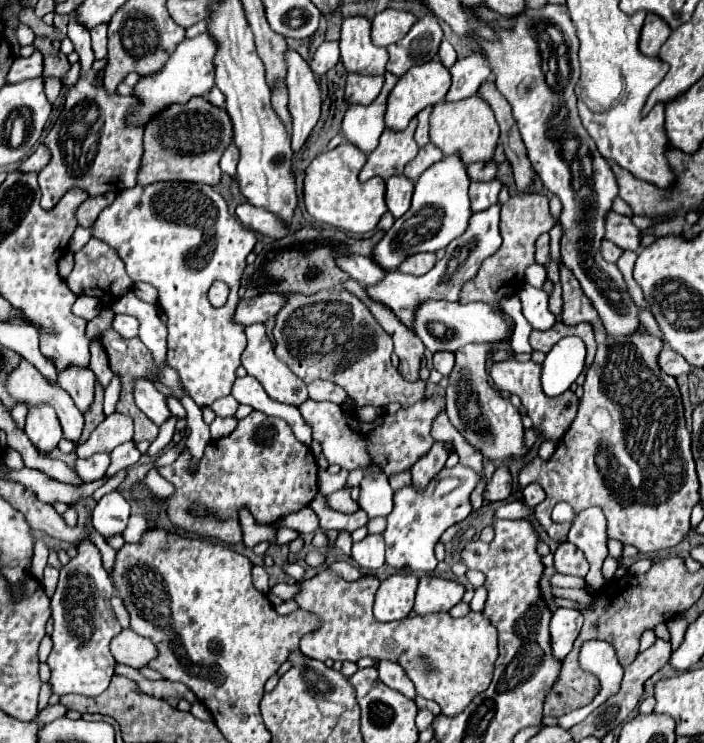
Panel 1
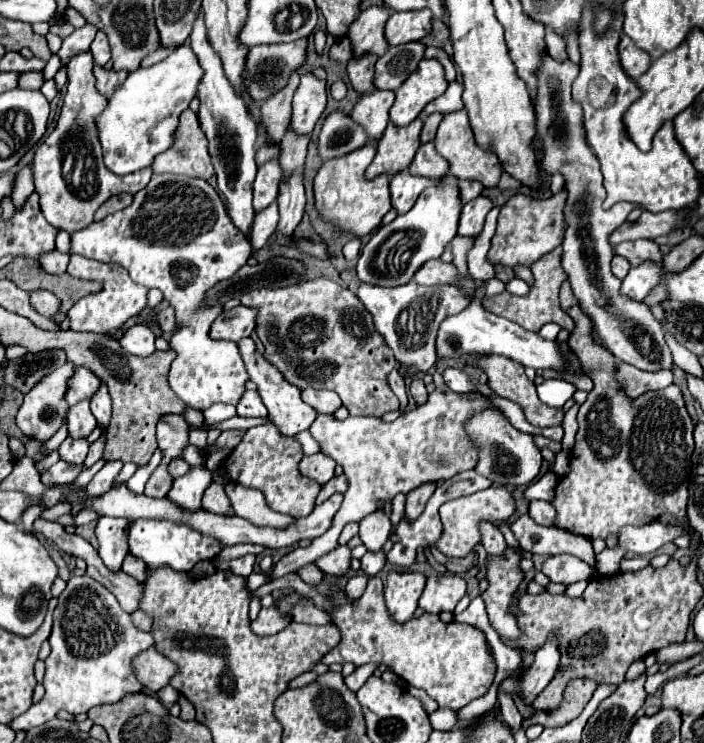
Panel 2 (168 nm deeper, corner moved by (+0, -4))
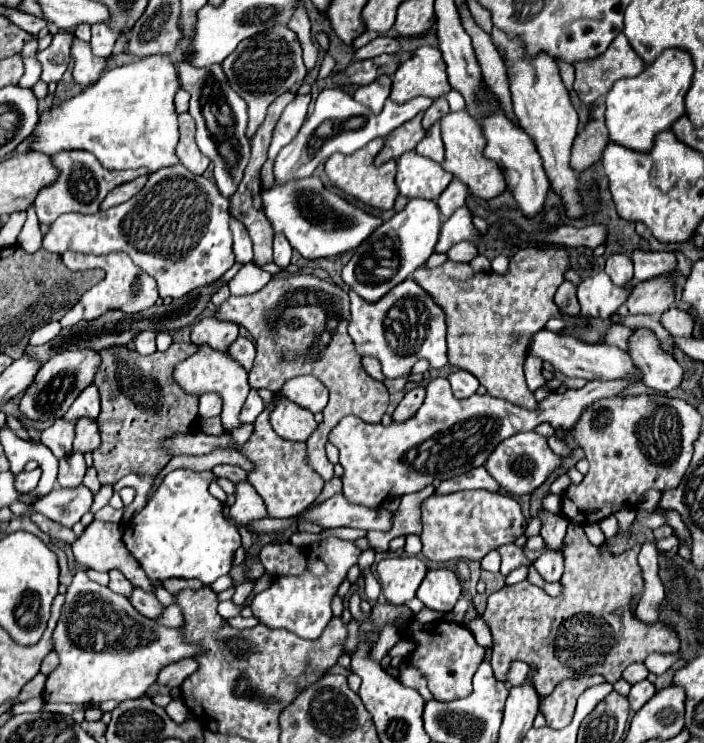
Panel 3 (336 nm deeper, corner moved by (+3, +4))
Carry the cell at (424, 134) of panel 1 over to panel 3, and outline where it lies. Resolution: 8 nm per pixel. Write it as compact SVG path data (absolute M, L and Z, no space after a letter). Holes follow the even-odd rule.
M446 97L436 99L436 101L428 107L428 111L424 113L424 117L422 117L422 127L424 127L424 129L430 129L430 127L432 127L436 121L440 121L448 111L450 111L450 107L448 107Z

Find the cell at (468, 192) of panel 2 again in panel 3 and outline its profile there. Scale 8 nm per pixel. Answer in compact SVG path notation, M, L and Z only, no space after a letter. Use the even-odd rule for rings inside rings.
M454 179L454 181L446 187L446 191L444 191L444 193L438 197L438 201L436 201L436 205L438 205L438 209L440 209L440 213L442 213L444 219L448 219L458 207L464 207L464 203L466 203L466 193L468 193L466 185L464 185L462 181L458 181L458 179Z

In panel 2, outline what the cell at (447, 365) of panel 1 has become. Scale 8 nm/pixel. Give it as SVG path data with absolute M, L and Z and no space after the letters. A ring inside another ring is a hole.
M449 367L443 371L443 379L447 383L447 387L455 393L469 393L475 389L477 383L487 383L487 377L483 375L479 381L471 381L461 369L455 369L455 367Z

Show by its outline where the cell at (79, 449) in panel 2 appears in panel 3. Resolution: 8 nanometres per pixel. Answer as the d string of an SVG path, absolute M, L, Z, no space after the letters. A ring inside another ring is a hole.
M70 453L66 459L60 459L60 473L58 473L58 485L66 487L66 489L74 489L78 485L82 485L86 473L86 463L84 463L84 455L74 455Z

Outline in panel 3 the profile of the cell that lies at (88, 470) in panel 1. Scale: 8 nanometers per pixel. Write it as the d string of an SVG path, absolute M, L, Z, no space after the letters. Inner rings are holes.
M34 469L34 471L30 471L30 473L26 473L26 471L22 471L20 475L16 475L14 477L14 487L16 487L16 491L18 493L28 493L28 491L32 491L36 485L38 485L38 481L40 481L40 469Z

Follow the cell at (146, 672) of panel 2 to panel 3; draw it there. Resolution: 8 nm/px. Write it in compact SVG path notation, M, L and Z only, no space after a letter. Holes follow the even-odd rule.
M182 659L182 663L172 663L170 667L166 667L166 671L158 675L158 683L166 687L180 687L182 681L188 679L196 669L198 669L196 659Z

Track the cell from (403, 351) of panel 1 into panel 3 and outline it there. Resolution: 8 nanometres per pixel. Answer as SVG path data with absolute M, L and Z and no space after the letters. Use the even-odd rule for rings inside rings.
M414 387L412 391L408 391L404 395L404 399L398 403L398 407L392 413L392 421L394 423L404 423L406 419L414 417L414 413L420 409L422 401L424 401L424 387Z

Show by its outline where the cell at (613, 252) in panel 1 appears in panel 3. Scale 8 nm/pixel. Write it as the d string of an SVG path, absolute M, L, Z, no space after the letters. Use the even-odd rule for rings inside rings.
M610 255L606 259L604 271L608 273L608 277L612 279L614 285L620 285L620 287L630 289L634 271L632 271L632 261L630 261L628 255Z

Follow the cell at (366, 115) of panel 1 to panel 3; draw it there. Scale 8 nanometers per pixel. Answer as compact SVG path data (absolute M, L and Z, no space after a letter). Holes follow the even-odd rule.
M388 75L378 77L376 81L372 81L370 85L362 85L356 89L354 99L358 99L358 103L370 107L372 111L382 111L388 95L392 89L392 79Z

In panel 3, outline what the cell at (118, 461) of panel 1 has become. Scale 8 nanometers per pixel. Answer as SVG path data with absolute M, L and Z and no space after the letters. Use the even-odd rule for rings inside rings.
M84 485L78 487L78 491L66 491L62 487L56 487L48 495L32 503L30 513L42 513L52 521L58 521L66 527L74 527L80 517L90 509L92 497L94 495Z

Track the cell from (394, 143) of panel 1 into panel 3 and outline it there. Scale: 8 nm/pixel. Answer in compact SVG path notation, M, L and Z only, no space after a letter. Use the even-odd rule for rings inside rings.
M418 113L414 119L410 119L410 123L404 123L402 127L398 127L398 131L394 131L394 135L386 137L386 145L376 155L374 163L382 165L382 163L386 163L390 159L398 159L402 153L414 149L418 145L418 141L422 141L422 137L426 135L420 121L422 121L422 113Z

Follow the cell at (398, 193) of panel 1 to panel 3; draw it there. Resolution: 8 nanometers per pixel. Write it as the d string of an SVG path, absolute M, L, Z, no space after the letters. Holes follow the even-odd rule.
M406 151L398 159L396 185L400 189L400 195L408 199L420 197L436 201L452 179L454 175L446 173L438 163L418 155L416 151Z

